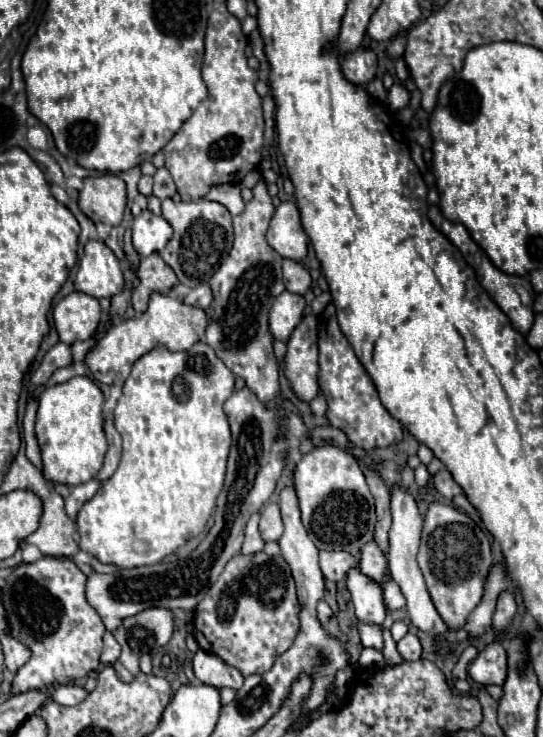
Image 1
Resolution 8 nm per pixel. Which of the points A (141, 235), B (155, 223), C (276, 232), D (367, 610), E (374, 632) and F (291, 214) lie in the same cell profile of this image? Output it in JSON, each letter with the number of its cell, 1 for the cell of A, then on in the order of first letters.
{"A":1,"B":1,"C":2,"D":3,"E":4,"F":2}

